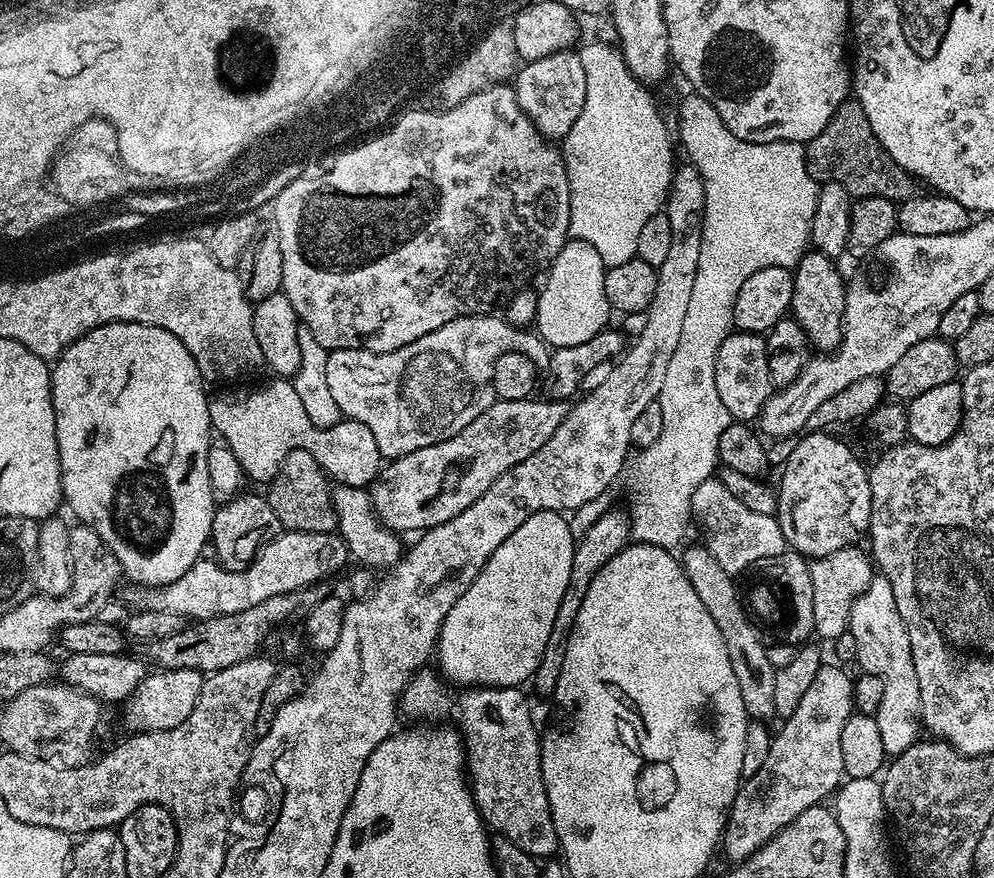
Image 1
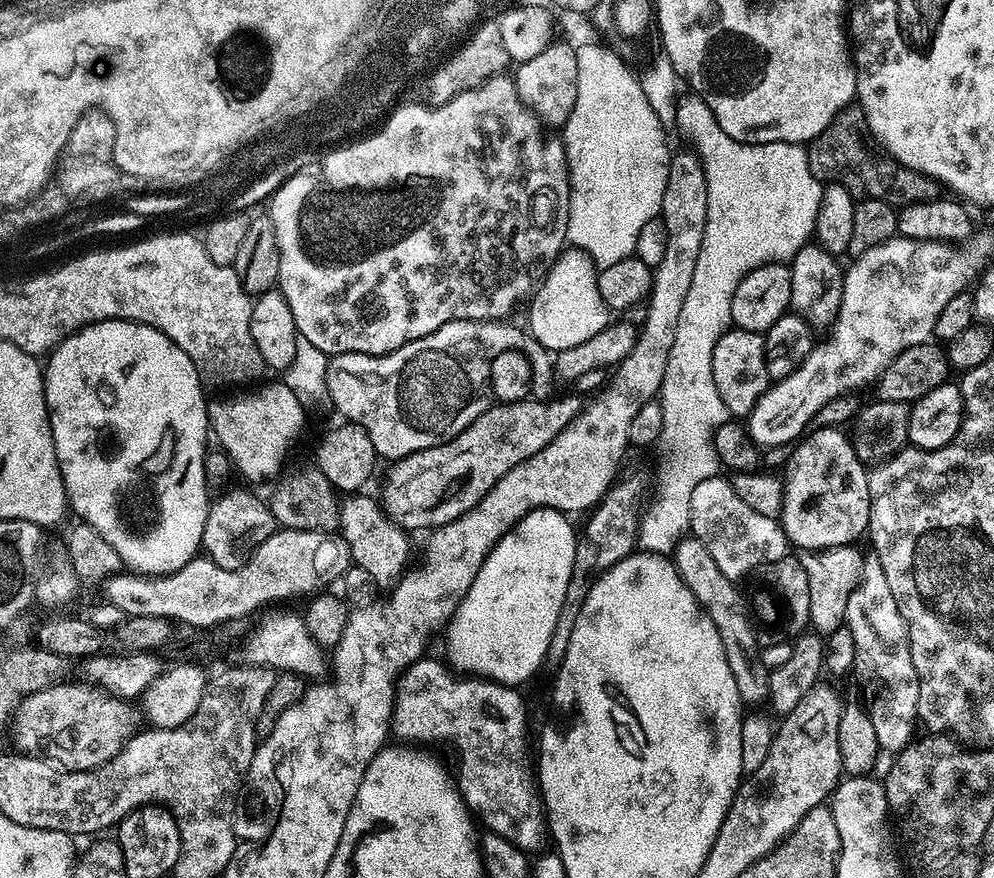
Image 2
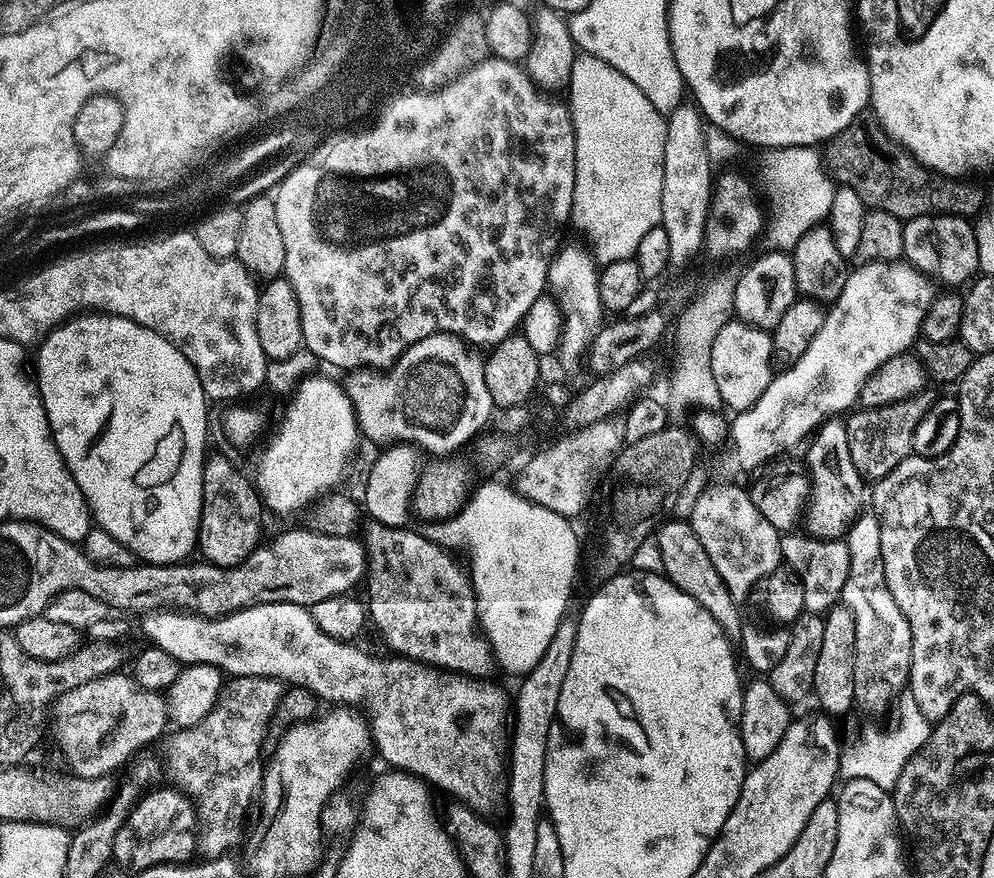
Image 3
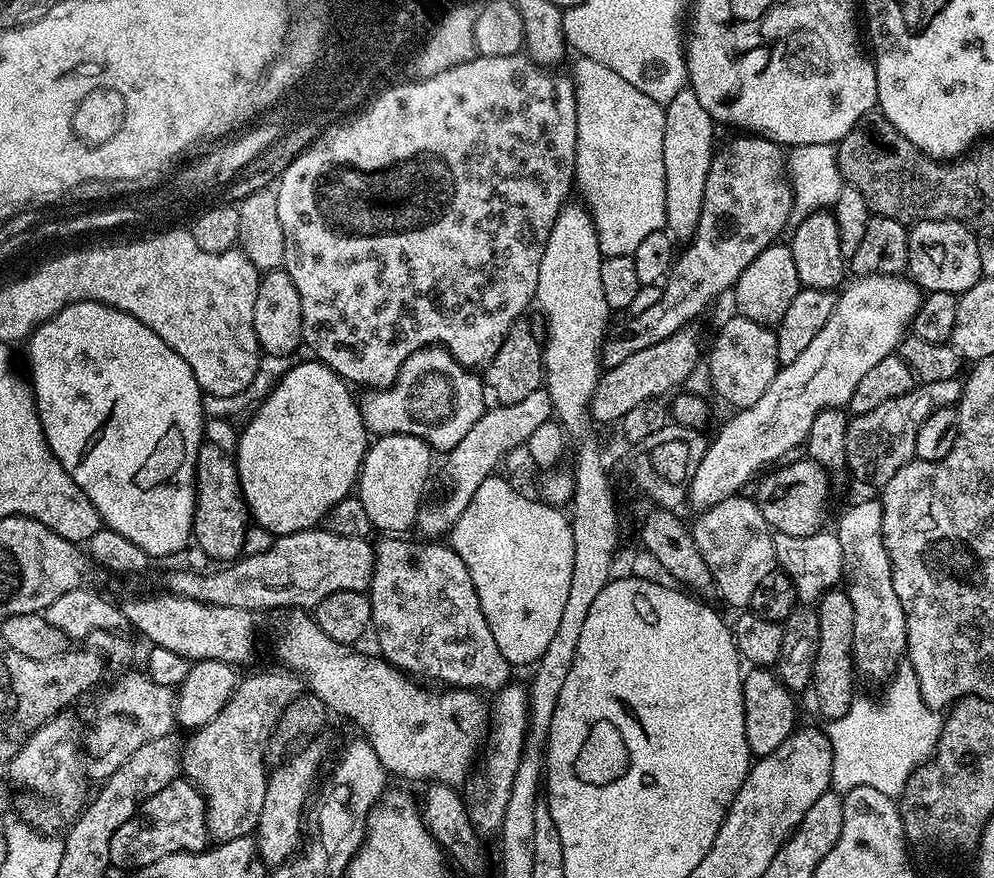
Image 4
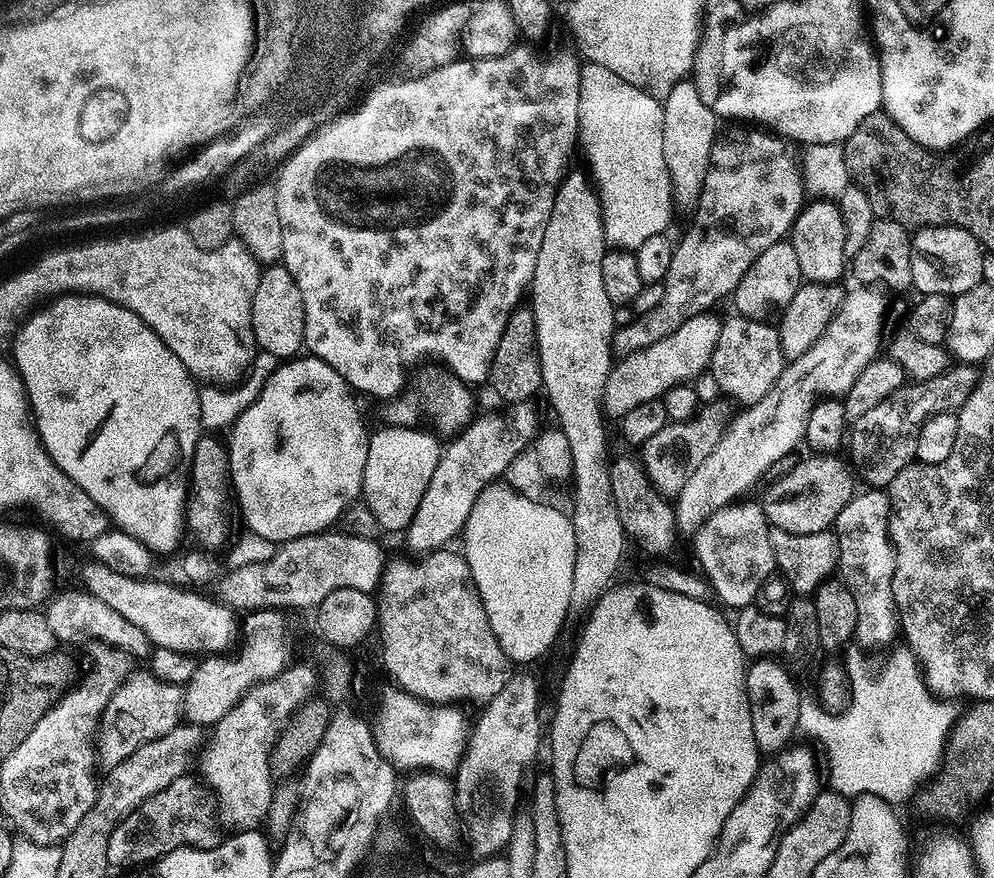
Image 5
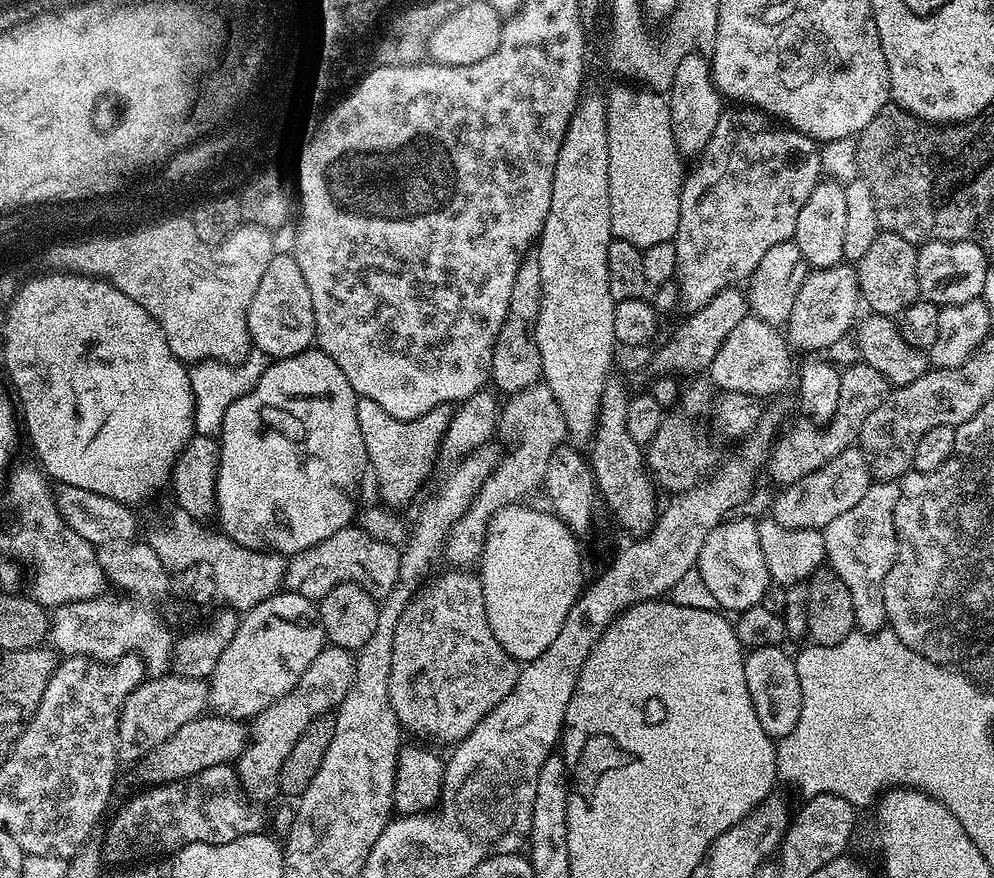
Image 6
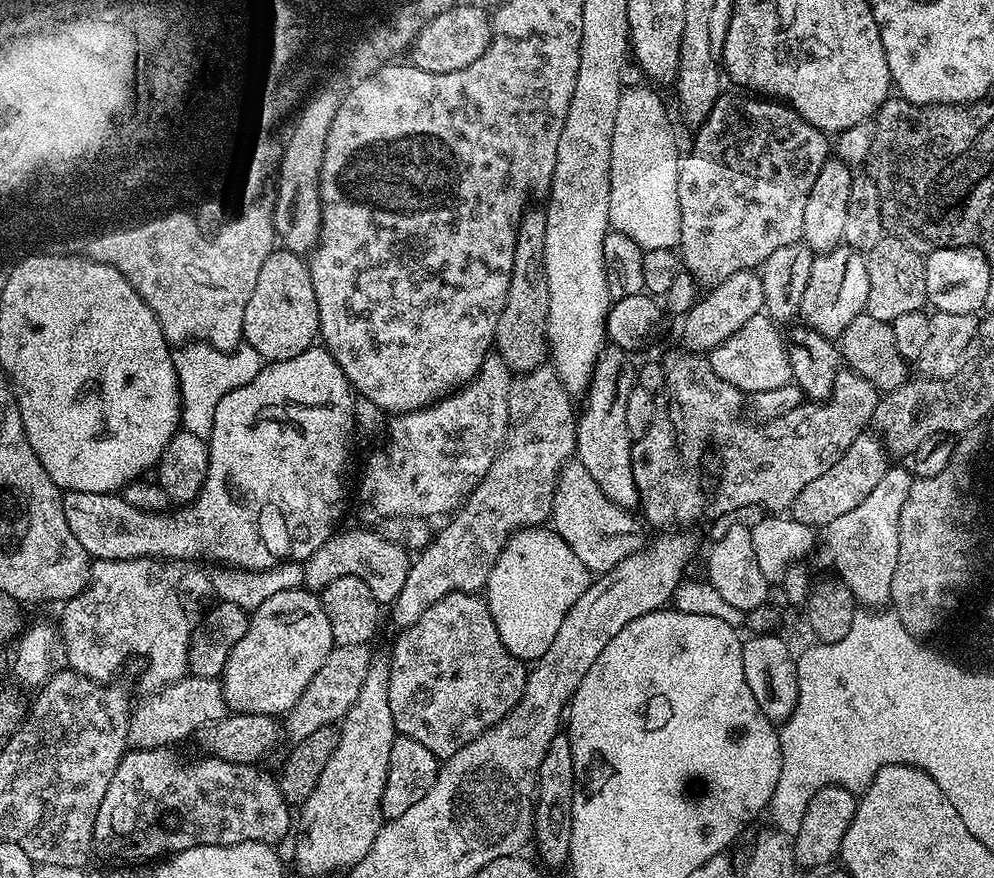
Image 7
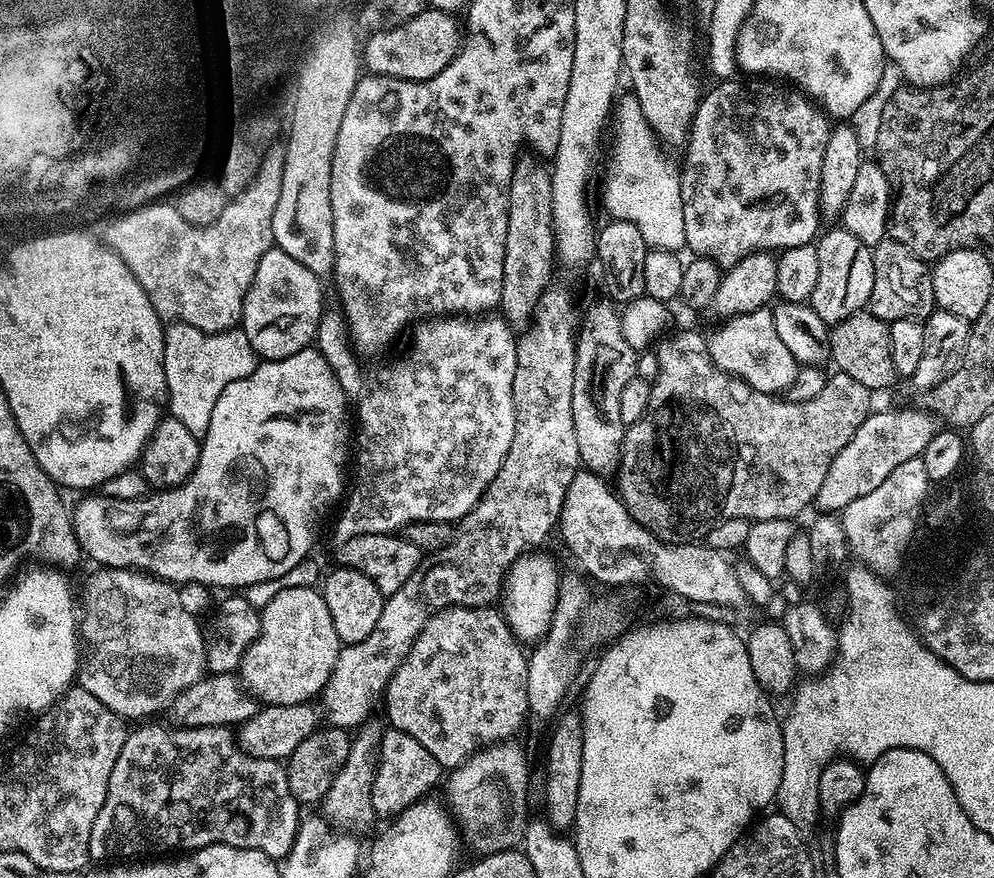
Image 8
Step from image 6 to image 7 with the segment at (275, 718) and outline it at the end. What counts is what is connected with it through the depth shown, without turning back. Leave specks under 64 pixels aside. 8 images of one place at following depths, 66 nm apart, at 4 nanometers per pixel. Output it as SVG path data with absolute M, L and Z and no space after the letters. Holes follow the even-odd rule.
M368 644L333 647L326 662L322 662L318 674L314 674L310 686L306 686L302 698L298 698L296 705L286 713L286 728L293 732L293 737L309 736L314 730L335 725L343 720L350 706L354 706L354 698L358 698L358 690L362 690L366 670L374 658L373 653L368 653L368 650Z

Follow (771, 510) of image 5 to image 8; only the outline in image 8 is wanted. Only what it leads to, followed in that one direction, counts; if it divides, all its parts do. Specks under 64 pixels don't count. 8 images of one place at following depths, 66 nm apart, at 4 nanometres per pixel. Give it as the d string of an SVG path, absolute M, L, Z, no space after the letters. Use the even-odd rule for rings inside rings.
M904 408L901 412L889 410L869 414L862 426L858 426L854 438L846 442L834 462L830 462L830 470L826 470L826 478L822 478L822 486L816 495L815 507L820 507L819 511L824 514L839 514L854 502L854 498L862 498L862 494L870 494L870 490L876 489L894 466L902 466L902 462L920 457L922 450L926 450L926 442L930 442L938 431L937 421L924 412Z

